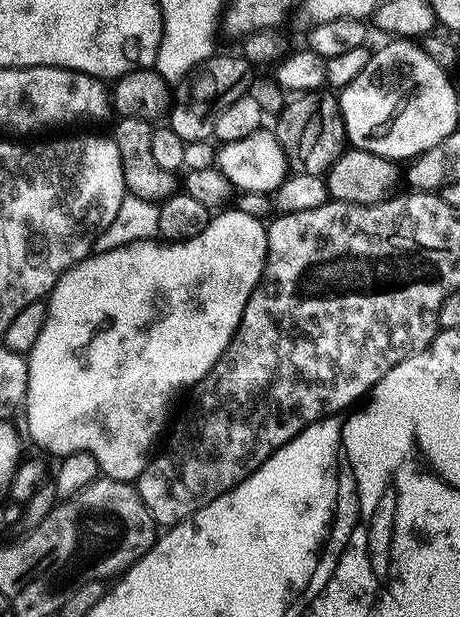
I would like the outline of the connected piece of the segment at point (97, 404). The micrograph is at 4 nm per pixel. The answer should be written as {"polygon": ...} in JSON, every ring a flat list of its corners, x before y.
{"polygon":[[228,207,217,212,209,220,206,231,202,231,202,235,194,235,194,239,189,241,171,243,161,243,156,239,135,241,126,247,116,247,114,251,93,252,74,267,67,269,46,298,48,302,46,323,42,325,42,332,34,342,34,347,26,354,28,358,26,410,28,409,29,435,48,453,65,455,88,452,97,460,97,467,103,476,112,477,116,481,135,482,154,456,154,450,157,448,156,440,163,435,164,428,168,425,168,416,172,413,172,404,175,403,176,396,187,385,199,386,231,343,232,336,235,335,238,323,242,319,242,311,246,311,246,303,252,292,256,290,260,276,264,274,267,254,268,231,265,222,259,217,246,215,234,207]]}

